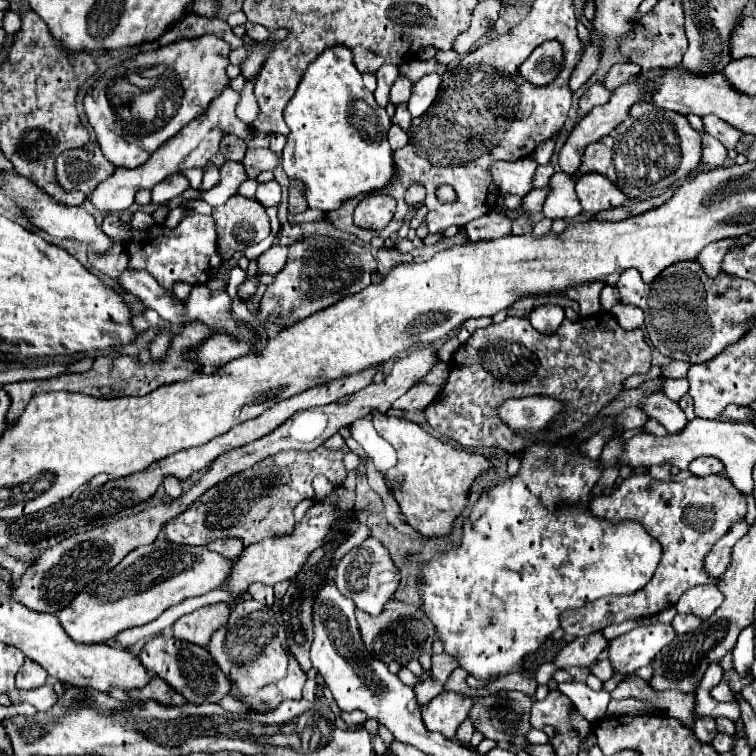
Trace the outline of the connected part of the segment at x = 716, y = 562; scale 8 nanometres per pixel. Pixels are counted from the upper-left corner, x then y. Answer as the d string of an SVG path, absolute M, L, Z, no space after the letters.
M740 521L740 523L734 523L732 531L728 535L724 535L714 547L712 551L706 555L704 559L704 571L710 573L710 577L718 577L724 573L728 561L730 561L730 551L732 551L732 545L744 537L748 533L748 525L746 521Z

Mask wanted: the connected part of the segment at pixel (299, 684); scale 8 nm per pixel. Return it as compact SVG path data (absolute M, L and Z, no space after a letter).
M246 599L232 607L228 623L212 635L210 655L232 683L232 695L256 713L274 709L284 699L300 699L306 673L286 649L286 631L280 611L260 601Z

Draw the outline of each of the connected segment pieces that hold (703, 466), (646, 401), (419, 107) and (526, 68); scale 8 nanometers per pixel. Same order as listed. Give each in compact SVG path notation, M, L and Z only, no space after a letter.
M700 457L700 459L694 459L688 467L688 471L692 475L698 475L698 477L704 477L704 475L712 475L712 473L724 473L724 467L718 459L714 457Z
M654 389L652 393L644 395L642 411L650 419L656 419L658 423L662 423L668 433L678 433L686 425L686 417L684 417L682 409L678 407L678 403L670 401L660 389Z
M430 73L412 85L412 97L408 101L408 111L412 117L420 117L432 105L438 95L440 83L442 77L438 73Z
M558 41L542 43L520 67L520 73L534 85L546 85L560 73L562 45Z

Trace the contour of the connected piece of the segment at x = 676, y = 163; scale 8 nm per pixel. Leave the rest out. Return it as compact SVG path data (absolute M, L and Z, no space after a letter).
M636 103L628 119L604 139L586 147L578 173L602 173L630 199L650 197L672 183L690 175L702 157L702 133L696 131L684 115L656 109L650 103Z

